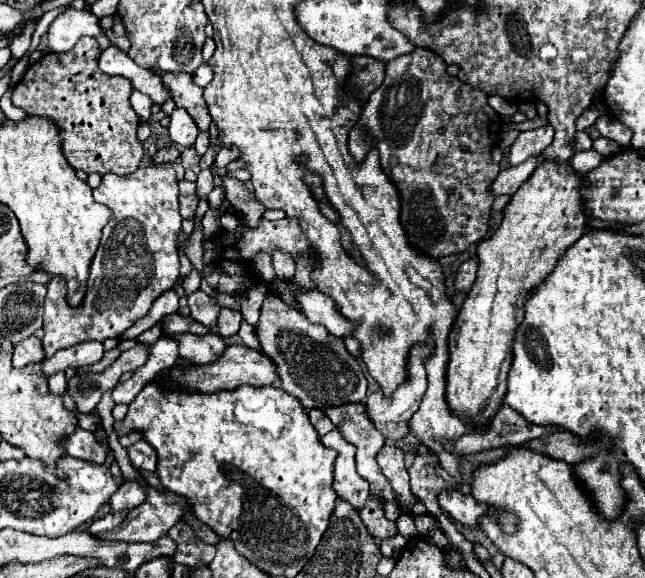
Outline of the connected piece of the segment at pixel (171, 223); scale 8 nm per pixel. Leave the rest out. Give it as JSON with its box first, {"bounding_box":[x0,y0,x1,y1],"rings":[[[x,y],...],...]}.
{"bounding_box":[43,167,181,357],"rings":[[[145,167],[137,169],[129,175],[103,175],[103,181],[97,189],[93,189],[95,201],[107,205],[111,209],[111,219],[103,227],[101,245],[91,263],[91,275],[87,281],[87,295],[81,307],[67,305],[65,299],[65,283],[61,277],[53,277],[47,285],[45,299],[45,315],[43,315],[43,347],[45,357],[53,357],[57,351],[73,347],[81,341],[105,341],[107,337],[121,337],[137,319],[145,317],[151,309],[151,303],[165,291],[169,291],[179,277],[179,255],[177,255],[177,233],[181,231],[181,215],[179,215],[179,189],[173,167]]]}

